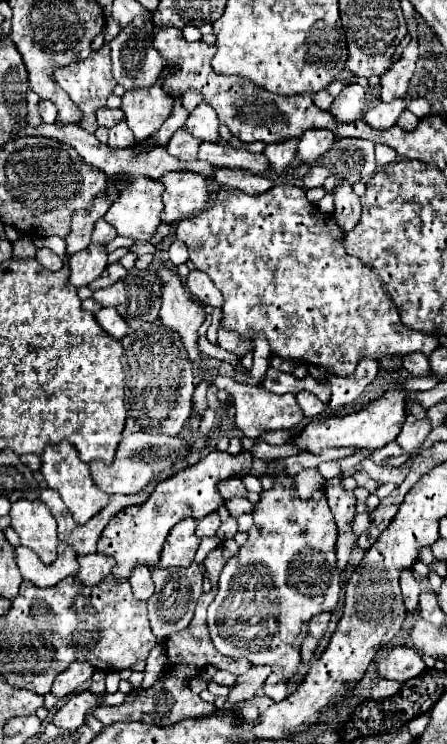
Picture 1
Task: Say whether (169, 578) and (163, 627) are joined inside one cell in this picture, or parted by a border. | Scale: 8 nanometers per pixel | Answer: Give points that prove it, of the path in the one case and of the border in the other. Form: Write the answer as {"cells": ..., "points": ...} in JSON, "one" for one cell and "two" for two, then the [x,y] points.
{"cells":"one","points":[[172,583],[161,608]]}

